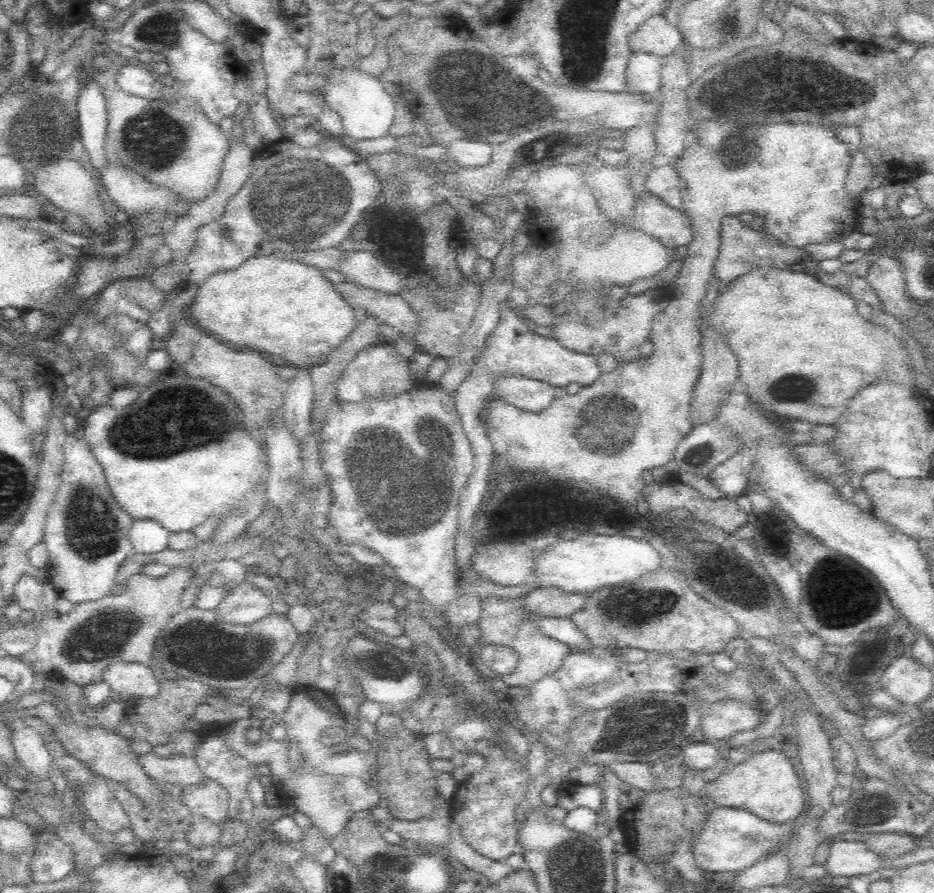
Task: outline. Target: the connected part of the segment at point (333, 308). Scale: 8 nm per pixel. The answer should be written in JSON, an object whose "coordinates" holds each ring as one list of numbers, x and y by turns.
{"coordinates":[[258,256,246,260,240,268,212,274,198,288,194,302,190,304,192,316,196,322,210,332,210,336,222,338,224,344,232,342,234,346,246,346,260,352,270,352,286,358,284,362,298,370,312,372,314,366,324,364,324,360,352,334,354,326,360,320,360,314,354,306,350,306,340,294,338,288,324,278,324,272,294,260,284,260,276,256]]}

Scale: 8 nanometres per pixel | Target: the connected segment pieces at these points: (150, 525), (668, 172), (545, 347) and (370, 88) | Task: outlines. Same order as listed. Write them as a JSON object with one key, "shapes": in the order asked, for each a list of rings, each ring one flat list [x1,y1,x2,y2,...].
{"shapes":[[[134,520,132,528,128,530,134,554,154,556,156,552,162,552,168,548,168,536,170,532,152,520]],[[674,166,652,168,646,178,646,192,660,196,670,208,682,210,682,194,680,194,680,176]],[[504,306,498,328,486,340,486,348,478,354,474,370,464,378,462,386,454,394,456,408,464,424,464,432,474,450,478,450,478,434,480,434,478,430,480,426,486,426,486,422,482,420,482,412,486,410,488,402,494,398,494,384,502,376,524,376,524,378,546,382,554,388,568,388,570,384,582,384,584,388,584,386,592,386,602,376,602,372,596,356,572,352,552,336,534,334,528,328,528,324,516,316,512,306]],[[336,68,328,72,320,94,326,100,326,106,340,114,344,124,344,136,352,136,356,140,388,136,388,128,396,116,396,106,382,86,384,82,380,78,366,74,358,68]]]}

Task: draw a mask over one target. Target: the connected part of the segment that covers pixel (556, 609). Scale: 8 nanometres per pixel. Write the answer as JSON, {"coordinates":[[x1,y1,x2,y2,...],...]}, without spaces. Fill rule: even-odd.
{"coordinates":[[558,586,536,588,522,598,528,614,536,618,572,618,586,602,586,594,566,594]]}

